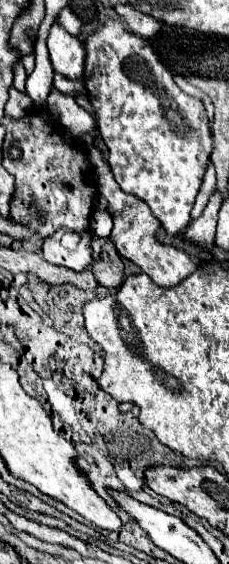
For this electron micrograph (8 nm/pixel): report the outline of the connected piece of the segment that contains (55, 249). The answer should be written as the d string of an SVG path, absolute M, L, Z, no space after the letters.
M59 230L43 240L43 258L51 264L83 272L93 264L91 258L91 232Z

